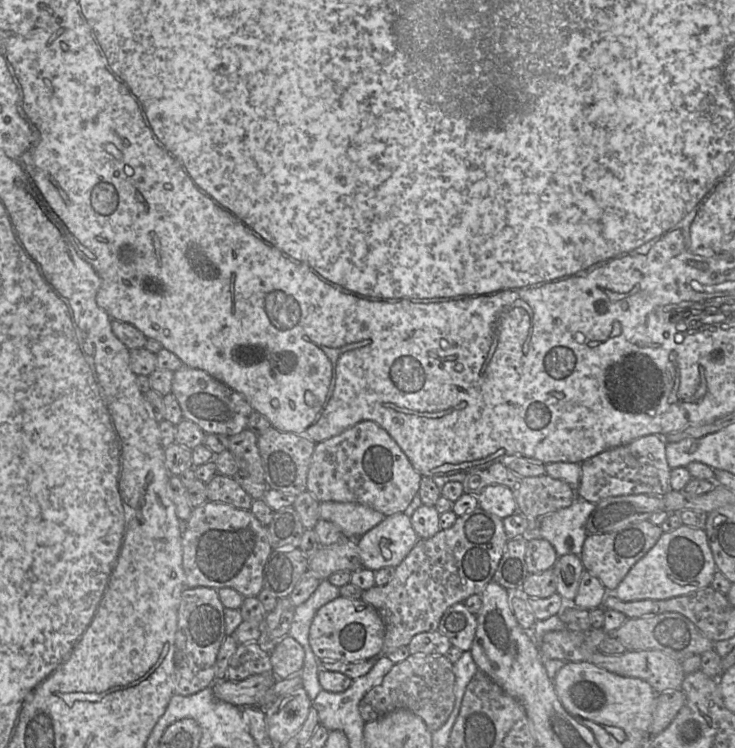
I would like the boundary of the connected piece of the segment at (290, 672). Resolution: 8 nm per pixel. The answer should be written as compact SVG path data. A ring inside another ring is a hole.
M286 635L272 645L270 651L271 673L276 679L286 679L299 674L304 663L303 647Z

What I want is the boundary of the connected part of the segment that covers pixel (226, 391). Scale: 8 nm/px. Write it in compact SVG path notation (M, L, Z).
M182 366L174 372L172 394L178 401L183 419L197 424L205 433L232 436L247 429L253 408L247 399L200 369Z

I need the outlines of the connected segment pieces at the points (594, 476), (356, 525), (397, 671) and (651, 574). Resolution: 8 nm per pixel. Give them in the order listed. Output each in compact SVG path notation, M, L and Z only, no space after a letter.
M648 435L627 444L610 448L581 463L577 497L597 504L608 497L646 494L664 496L672 490L671 469L666 459L666 442L662 435Z
M320 502L319 513L320 519L338 526L348 539L358 539L385 518L379 511L353 502Z
M409 655L405 660L394 664L383 680L361 699L358 711L363 721L376 720L394 710L405 709L423 720L427 728L434 732L448 720L455 704L455 675L453 664L445 655Z
M682 524L671 532L662 533L652 549L629 570L618 587L609 593L624 602L670 599L710 586L717 570L705 530Z

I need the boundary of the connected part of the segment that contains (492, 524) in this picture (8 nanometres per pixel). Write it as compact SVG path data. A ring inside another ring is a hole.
M480 507L457 516L449 529L441 529L428 539L419 539L403 561L395 567L395 575L384 586L363 590L361 600L374 607L384 625L382 654L408 646L412 637L438 630L445 611L474 594L481 594L503 556L508 538L503 519Z

